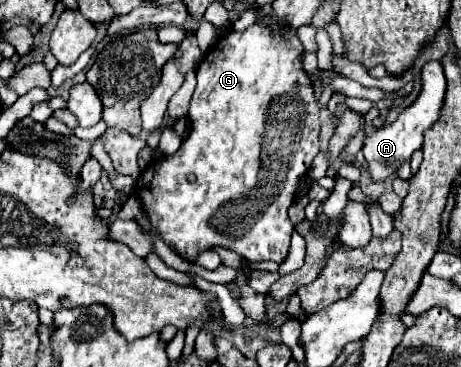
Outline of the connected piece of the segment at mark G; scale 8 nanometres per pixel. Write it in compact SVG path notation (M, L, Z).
M252 24L248 26L244 32L236 32L236 30L228 30L222 34L222 38L218 40L218 44L208 52L208 56L204 54L204 60L200 62L196 74L198 74L198 86L196 92L192 96L190 102L190 112L188 112L188 120L190 120L190 134L186 136L186 140L182 142L180 150L174 156L166 156L164 160L160 160L158 164L152 164L144 170L144 174L138 178L138 188L136 188L136 196L140 196L142 206L146 208L152 224L158 228L158 232L164 236L164 240L168 244L174 244L176 250L182 254L182 258L194 262L194 258L204 252L204 250L212 250L214 246L222 246L228 248L236 254L240 254L246 262L262 262L262 260L274 260L274 262L284 262L288 256L288 248L290 248L290 236L294 232L294 224L288 218L288 208L294 202L294 196L298 192L298 184L300 180L308 174L310 164L314 160L314 156L320 152L318 146L318 134L320 134L320 108L316 104L314 98L314 88L312 82L308 78L308 74L302 68L302 42L296 36L296 30L290 30L288 26L282 28L284 32L272 32L266 24Z

